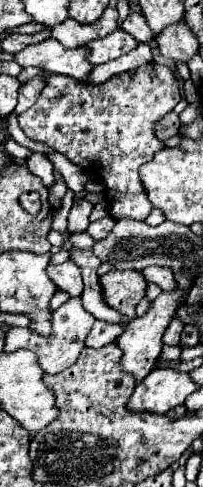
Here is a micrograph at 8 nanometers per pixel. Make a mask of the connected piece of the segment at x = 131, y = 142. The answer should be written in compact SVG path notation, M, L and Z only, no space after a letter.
M145 63L139 69L115 75L101 85L87 85L59 73L45 73L45 69L23 69L17 79L19 83L25 83L37 73L45 77L45 89L37 103L19 115L23 133L33 141L63 153L71 163L89 173L89 177L101 181L107 187L107 203L113 219L129 217L143 221L153 205L143 191L139 167L165 147L155 137L153 127L181 101L179 83L173 71L165 65Z

